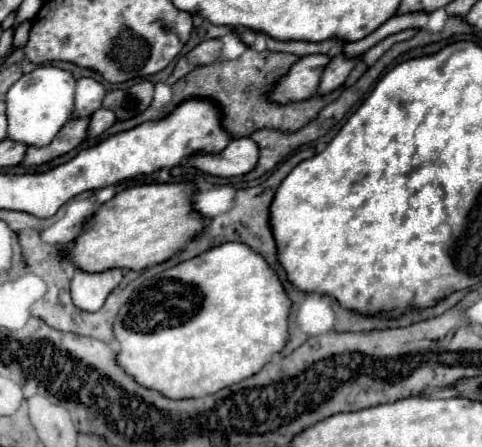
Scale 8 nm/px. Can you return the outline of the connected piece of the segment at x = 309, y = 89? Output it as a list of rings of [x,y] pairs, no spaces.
[[[310,54],[300,58],[290,68],[290,72],[278,82],[278,86],[270,92],[270,98],[280,104],[312,98],[318,92],[322,70],[326,68],[328,62],[330,56],[324,54]]]

